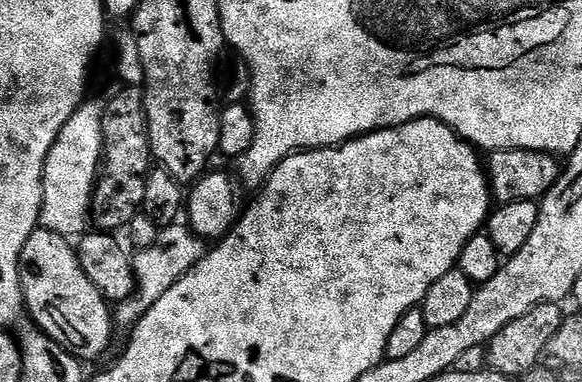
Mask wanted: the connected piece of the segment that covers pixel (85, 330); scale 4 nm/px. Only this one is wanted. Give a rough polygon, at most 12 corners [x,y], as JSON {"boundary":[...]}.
{"boundary":[[38,229],[19,261],[28,318],[76,359],[115,332],[66,236]]}

